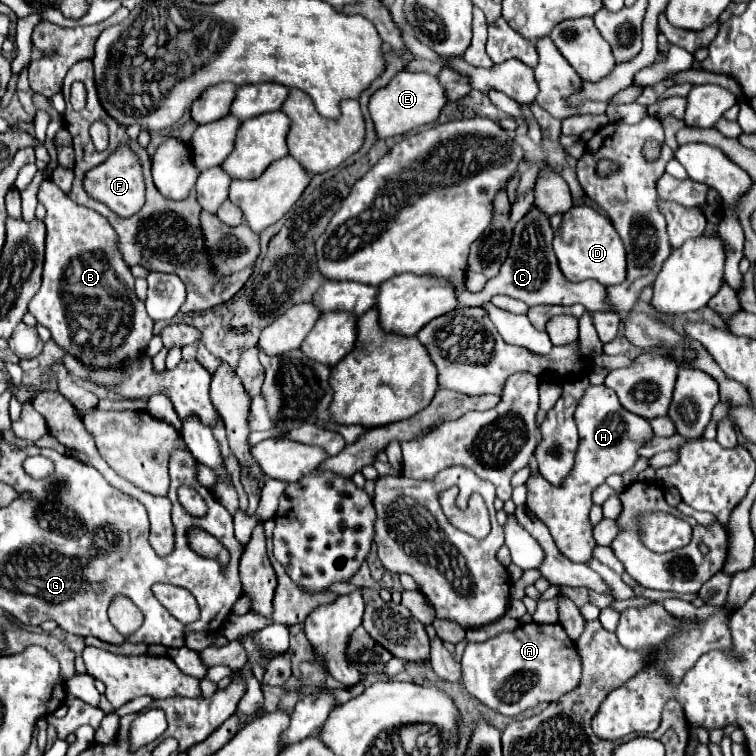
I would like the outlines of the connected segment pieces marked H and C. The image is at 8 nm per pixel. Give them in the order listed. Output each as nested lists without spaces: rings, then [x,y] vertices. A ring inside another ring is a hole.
[[[604,384],[586,388],[580,404],[576,406],[574,420],[580,434],[580,446],[576,450],[576,464],[572,472],[560,486],[552,486],[542,476],[530,476],[526,480],[526,508],[548,526],[558,550],[566,558],[572,562],[588,562],[592,558],[592,550],[596,548],[592,536],[594,526],[588,518],[592,508],[592,492],[606,480],[606,476],[624,474],[634,466],[638,460],[636,448],[640,448],[644,440],[652,438],[652,428],[648,420],[624,410],[618,396]]]
[[[532,208],[514,228],[512,236],[512,246],[508,252],[506,262],[500,268],[500,274],[492,280],[486,282],[484,290],[478,294],[468,292],[466,288],[458,294],[460,306],[482,306],[490,302],[492,296],[504,294],[516,300],[526,302],[528,306],[540,306],[540,304],[560,304],[560,306],[572,306],[572,304],[582,304],[590,312],[608,312],[608,302],[606,302],[606,286],[598,284],[596,280],[586,280],[586,282],[570,282],[564,278],[564,274],[558,268],[558,260],[552,250],[552,228],[548,218]]]

